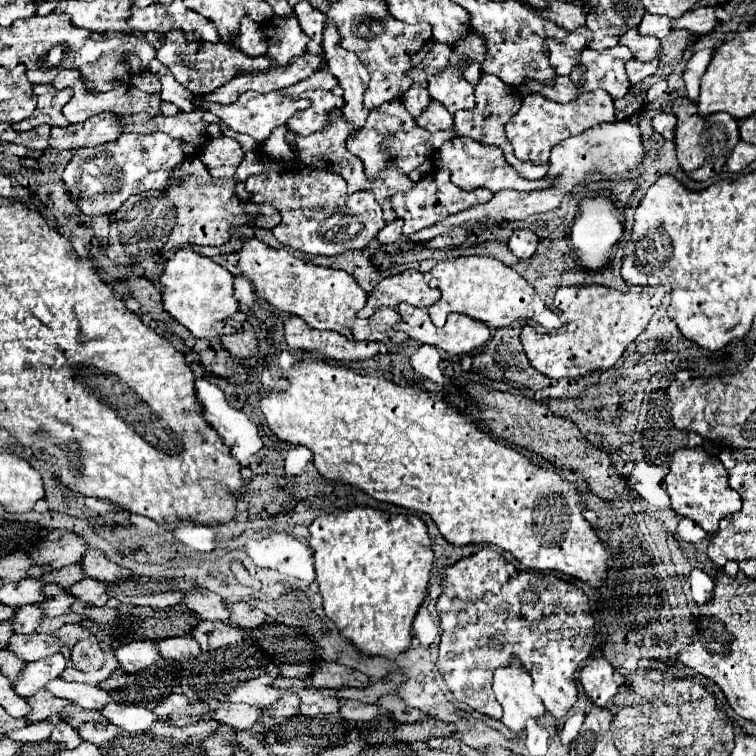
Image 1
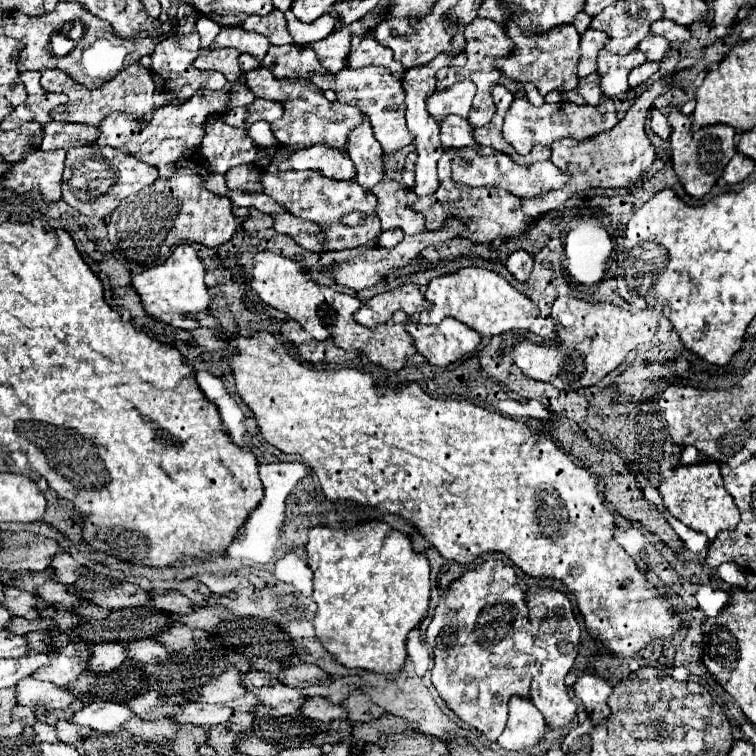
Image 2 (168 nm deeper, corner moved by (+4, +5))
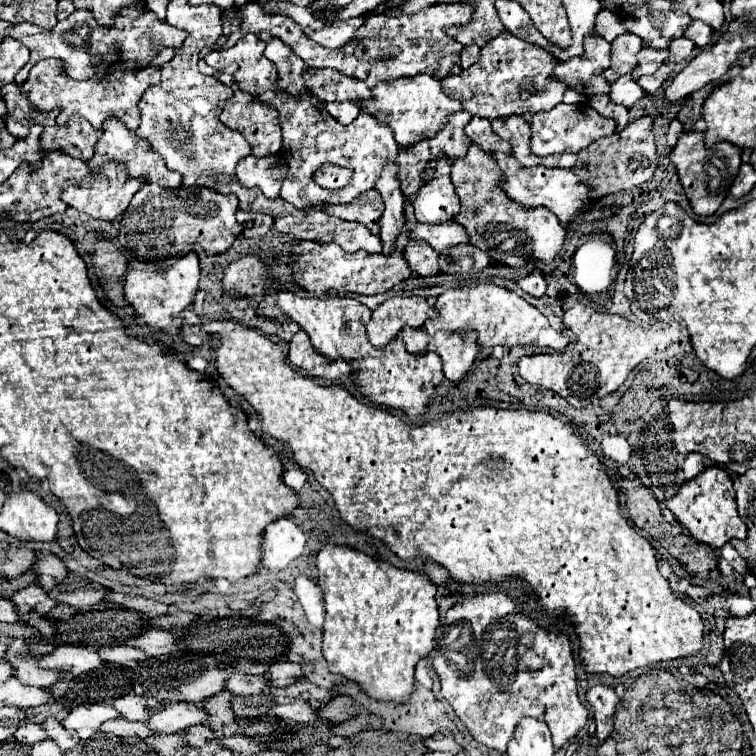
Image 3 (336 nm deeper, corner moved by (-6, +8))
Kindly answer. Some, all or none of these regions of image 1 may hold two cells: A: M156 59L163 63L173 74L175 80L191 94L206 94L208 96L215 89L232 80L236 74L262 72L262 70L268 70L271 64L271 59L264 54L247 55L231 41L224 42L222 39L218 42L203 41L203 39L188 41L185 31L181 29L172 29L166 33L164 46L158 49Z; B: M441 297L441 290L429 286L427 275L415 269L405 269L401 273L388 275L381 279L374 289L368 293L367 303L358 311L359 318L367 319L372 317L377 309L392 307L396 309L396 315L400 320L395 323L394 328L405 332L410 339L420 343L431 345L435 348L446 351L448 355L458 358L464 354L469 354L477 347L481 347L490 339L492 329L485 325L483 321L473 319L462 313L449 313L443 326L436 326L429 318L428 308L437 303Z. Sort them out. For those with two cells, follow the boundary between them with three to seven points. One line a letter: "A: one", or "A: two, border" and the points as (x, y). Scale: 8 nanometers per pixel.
A: one
B: two, border (427, 308), (401, 302), (396, 309)

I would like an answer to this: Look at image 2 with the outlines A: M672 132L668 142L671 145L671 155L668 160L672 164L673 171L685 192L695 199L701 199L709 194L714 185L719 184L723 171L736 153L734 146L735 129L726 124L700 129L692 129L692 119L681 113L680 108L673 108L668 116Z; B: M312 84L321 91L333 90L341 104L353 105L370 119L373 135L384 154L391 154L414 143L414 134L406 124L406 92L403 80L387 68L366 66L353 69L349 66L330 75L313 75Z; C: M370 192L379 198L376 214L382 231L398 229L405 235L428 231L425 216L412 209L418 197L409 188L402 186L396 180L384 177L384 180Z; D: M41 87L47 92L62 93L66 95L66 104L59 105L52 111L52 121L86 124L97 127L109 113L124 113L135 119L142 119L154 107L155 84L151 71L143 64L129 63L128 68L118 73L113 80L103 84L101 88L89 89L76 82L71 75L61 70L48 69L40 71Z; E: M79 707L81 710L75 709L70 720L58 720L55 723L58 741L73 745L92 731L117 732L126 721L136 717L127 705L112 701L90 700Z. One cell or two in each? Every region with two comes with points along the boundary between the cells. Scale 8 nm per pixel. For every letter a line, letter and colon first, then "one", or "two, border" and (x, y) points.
A: one
B: one
C: one
D: one
E: two, border (67, 721), (88, 727), (91, 731)

